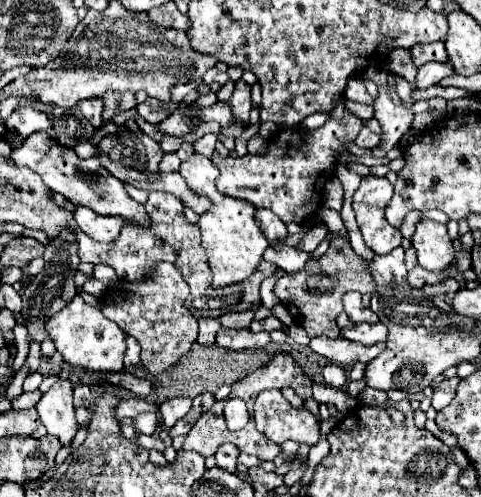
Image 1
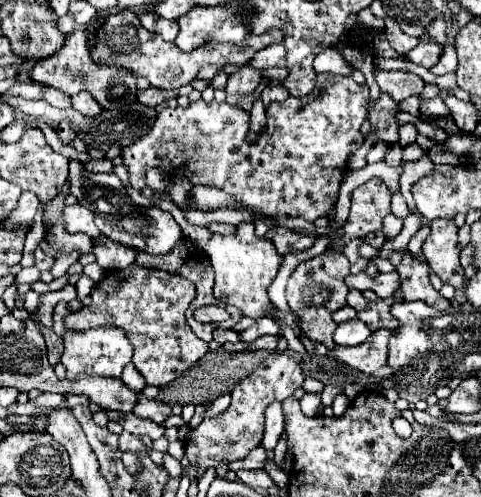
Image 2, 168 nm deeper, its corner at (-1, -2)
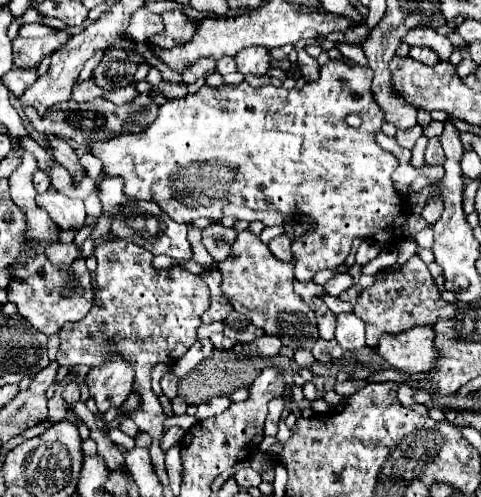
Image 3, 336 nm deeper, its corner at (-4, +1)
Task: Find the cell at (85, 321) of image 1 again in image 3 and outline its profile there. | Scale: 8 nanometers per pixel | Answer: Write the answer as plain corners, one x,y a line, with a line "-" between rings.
111,352
111,360
99,368
91,368
85,384
91,396
97,402
101,412
107,412
111,406
121,406
133,388
133,368
125,360
119,360
115,352

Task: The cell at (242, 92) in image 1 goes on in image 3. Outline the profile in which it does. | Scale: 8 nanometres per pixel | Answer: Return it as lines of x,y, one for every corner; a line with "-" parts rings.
243,48
243,52
235,56
235,62
241,74
265,76
271,68
271,56
265,48

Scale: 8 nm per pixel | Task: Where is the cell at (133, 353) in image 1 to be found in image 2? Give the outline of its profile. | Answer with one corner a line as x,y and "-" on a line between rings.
130,363
128,369
124,369
124,373
122,373
122,383
128,383
134,393
140,393
140,391
146,387
144,377
136,371
136,367
134,367
132,363

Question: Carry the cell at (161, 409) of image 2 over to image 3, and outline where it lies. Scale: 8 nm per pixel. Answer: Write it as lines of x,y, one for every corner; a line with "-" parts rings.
113,240
97,246
95,256
99,292
83,320
67,322
61,328
57,362
61,366
101,366
105,362
103,344
107,338
113,338
117,352
135,368
133,386
141,396
139,408
131,410
129,418
137,424
137,428
151,434
153,440
161,440
167,416
159,398
151,390
151,370
157,364
167,366
167,372
161,378
161,388
169,400
175,398
179,378
173,374
173,366
199,340
197,328
201,326
201,314
209,308
209,288
199,274
181,266
155,270
151,266
151,252
125,240

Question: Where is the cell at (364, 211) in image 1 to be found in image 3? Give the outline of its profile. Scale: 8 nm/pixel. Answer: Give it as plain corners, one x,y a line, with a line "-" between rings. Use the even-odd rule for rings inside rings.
327,62
321,66
321,76
313,84
305,84
299,92
297,90
285,90
285,88
275,88
275,86
261,86
253,88
247,82
241,82
239,86
219,86
219,88
209,88
203,86
197,94
189,94
183,100
167,100
163,106
159,106
159,116
155,122
139,132
139,134
121,134
113,140
107,142
95,142
91,152
103,160
103,170
107,176
123,176
125,178
125,192
131,198
137,200
153,200
161,206
161,210
167,212
175,222
191,222
197,218
197,204
199,206
213,206
219,210
221,204
239,204
247,206
253,210
277,210
277,212
287,212
287,214
309,214
315,218
315,227
303,237
294,239
292,244
293,260
295,261
295,278
299,282
309,282
319,270
325,268
335,268
345,262
351,250
351,242
355,236
373,240
373,242
391,242
401,236
401,226
405,224
405,202
399,196
399,192
393,188
391,182
391,172
397,166
397,158
377,146
375,142
375,132
383,126
383,112
375,104
373,94
371,94
371,80
373,80
373,70
363,68
363,66
347,66
343,62
-
347,114
359,114
363,124
359,128
349,128
345,124

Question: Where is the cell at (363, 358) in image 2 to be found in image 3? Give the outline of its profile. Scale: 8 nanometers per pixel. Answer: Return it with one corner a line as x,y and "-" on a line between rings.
415,326
399,334
383,334
373,350
397,372
425,372
433,366
433,358
437,356
433,336
431,326

